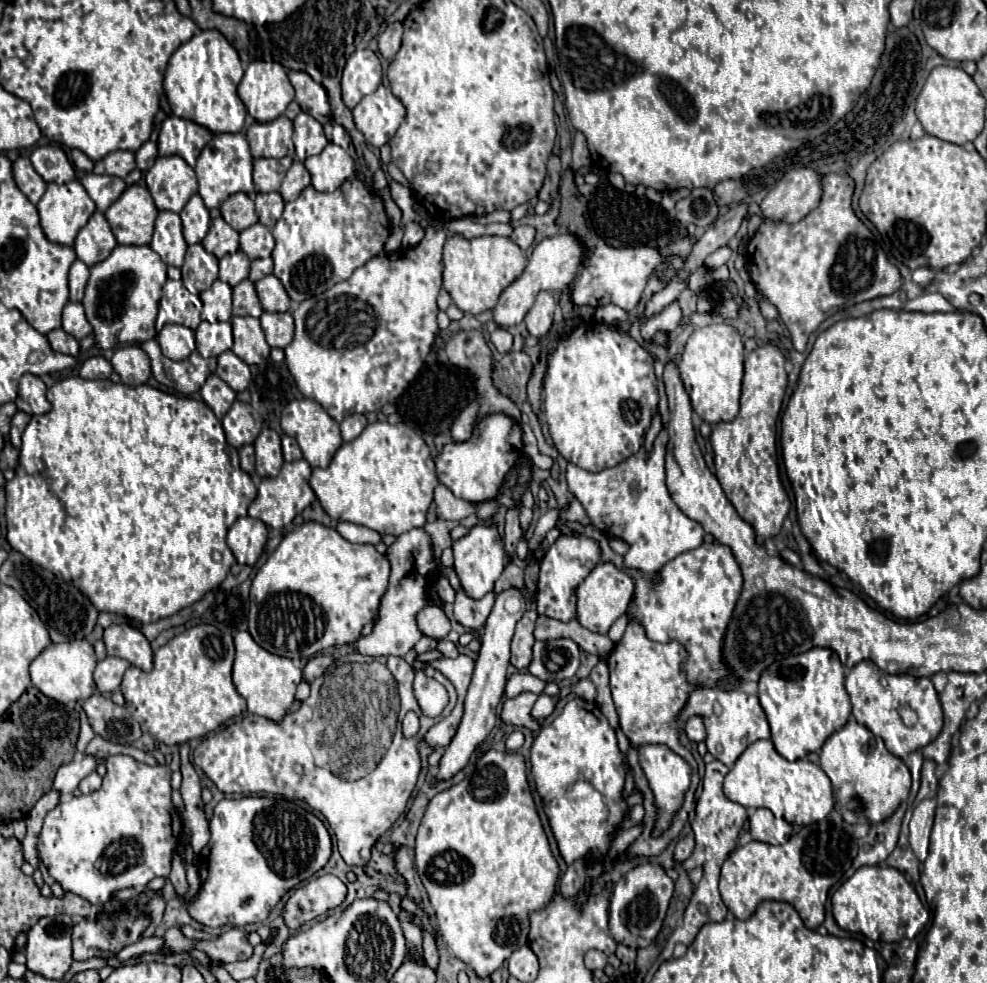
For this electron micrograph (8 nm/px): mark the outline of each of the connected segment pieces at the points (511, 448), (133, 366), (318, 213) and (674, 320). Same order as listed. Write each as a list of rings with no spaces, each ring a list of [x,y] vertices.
[[[488,415],[480,421],[480,435],[474,433],[468,441],[464,443],[450,443],[444,447],[444,451],[436,457],[436,471],[438,471],[438,479],[440,483],[444,483],[446,487],[452,489],[452,493],[460,499],[466,499],[470,503],[482,503],[488,499],[496,497],[498,487],[504,483],[506,473],[512,469],[514,461],[518,459],[518,455],[522,453],[522,429],[518,427],[518,423],[514,419],[510,419],[508,415]]]
[[[126,345],[120,347],[114,357],[110,359],[114,371],[120,375],[124,385],[136,387],[148,381],[148,377],[152,375],[150,371],[150,359],[148,355],[140,349],[140,345]]]
[[[350,177],[332,193],[318,193],[314,187],[306,187],[298,199],[286,203],[284,213],[278,219],[272,233],[276,241],[276,247],[272,251],[274,275],[284,283],[290,299],[300,303],[324,293],[338,281],[348,279],[354,273],[354,269],[362,267],[368,259],[376,257],[384,249],[384,243],[388,241],[390,221],[384,211],[384,201],[380,199],[380,195],[366,187],[360,179]]]
[[[674,301],[660,315],[648,319],[640,327],[640,335],[642,335],[644,341],[650,341],[656,331],[672,331],[672,333],[676,333],[680,327],[682,327],[682,311],[680,311],[680,305]]]

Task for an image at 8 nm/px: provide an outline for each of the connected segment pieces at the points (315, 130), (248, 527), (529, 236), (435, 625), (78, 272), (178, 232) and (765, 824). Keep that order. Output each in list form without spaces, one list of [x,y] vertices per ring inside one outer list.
[[[304,111],[298,113],[294,119],[294,145],[296,145],[296,157],[300,161],[304,161],[310,155],[318,155],[328,145],[322,125]]]
[[[240,517],[228,529],[228,547],[232,549],[236,561],[240,565],[254,565],[264,551],[268,539],[268,527],[260,523],[260,519]]]
[[[514,225],[514,231],[512,231],[512,235],[510,235],[510,239],[522,249],[522,251],[526,251],[530,245],[532,245],[532,241],[534,241],[534,227],[530,227],[530,225]]]
[[[426,605],[418,615],[416,615],[416,621],[418,621],[418,627],[420,631],[426,635],[426,637],[432,637],[432,639],[444,639],[450,631],[450,621],[446,617],[446,613],[436,607],[436,605]]]
[[[76,259],[70,267],[70,277],[68,277],[68,281],[70,281],[70,301],[82,301],[88,277],[90,277],[88,267],[80,259]]]
[[[160,211],[156,219],[154,237],[150,241],[150,247],[162,257],[166,265],[182,267],[184,255],[186,255],[186,241],[182,235],[182,223],[180,217],[172,211]]]
[[[756,809],[750,817],[752,839],[771,845],[787,842],[793,832],[793,826],[782,818],[776,818],[768,809]]]

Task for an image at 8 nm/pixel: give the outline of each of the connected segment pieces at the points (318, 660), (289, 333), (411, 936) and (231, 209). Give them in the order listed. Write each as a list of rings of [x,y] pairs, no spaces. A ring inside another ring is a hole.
[[[318,655],[318,657],[312,657],[308,663],[306,663],[306,667],[302,669],[302,679],[306,681],[306,683],[312,683],[316,677],[320,677],[324,671],[326,671],[326,667],[332,663],[332,657],[326,657],[326,655]]]
[[[262,313],[260,317],[270,347],[286,347],[294,339],[294,319],[290,313]]]
[[[398,911],[398,915],[400,915],[400,921],[402,921],[404,935],[408,939],[408,947],[410,949],[416,949],[416,951],[422,951],[422,933],[420,933],[420,929],[410,923],[406,911]]]
[[[246,193],[230,195],[230,197],[222,203],[220,211],[222,211],[224,221],[226,221],[232,229],[236,229],[238,233],[244,231],[244,229],[248,229],[250,225],[258,223],[258,215],[256,215],[256,211],[254,211],[254,201],[252,201]]]

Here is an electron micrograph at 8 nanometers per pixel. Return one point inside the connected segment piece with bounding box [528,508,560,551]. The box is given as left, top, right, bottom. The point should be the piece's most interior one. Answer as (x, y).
(546, 522)

